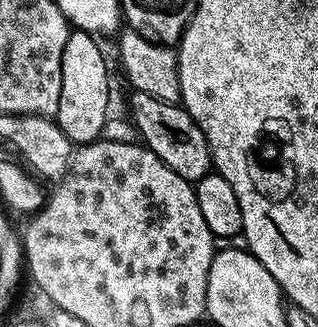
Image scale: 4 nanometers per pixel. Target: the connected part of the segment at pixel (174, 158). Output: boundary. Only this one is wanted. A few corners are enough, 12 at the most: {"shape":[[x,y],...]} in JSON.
{"shape":[[133,92],[142,144],[193,183],[213,168],[183,104]]}

